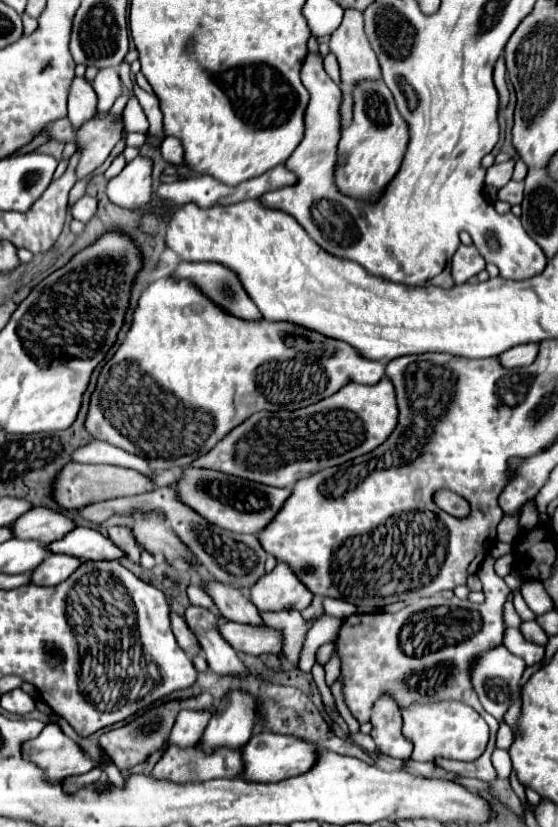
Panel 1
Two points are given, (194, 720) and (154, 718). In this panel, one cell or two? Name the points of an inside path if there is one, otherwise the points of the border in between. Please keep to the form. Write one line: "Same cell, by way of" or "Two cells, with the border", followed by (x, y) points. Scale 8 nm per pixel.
Two cells, with the border (157, 752), (160, 749), (160, 746), (163, 746), (167, 742), (171, 729), (175, 724), (176, 718), (182, 710), (210, 710), (212, 714)

